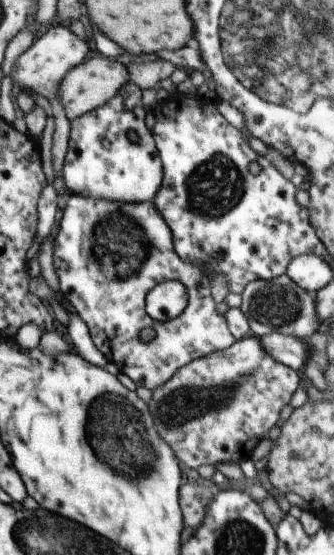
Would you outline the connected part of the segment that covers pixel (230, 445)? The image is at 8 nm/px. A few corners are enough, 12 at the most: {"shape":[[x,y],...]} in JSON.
{"shape":[[252,335],[151,391],[186,467],[252,457],[301,379]]}

